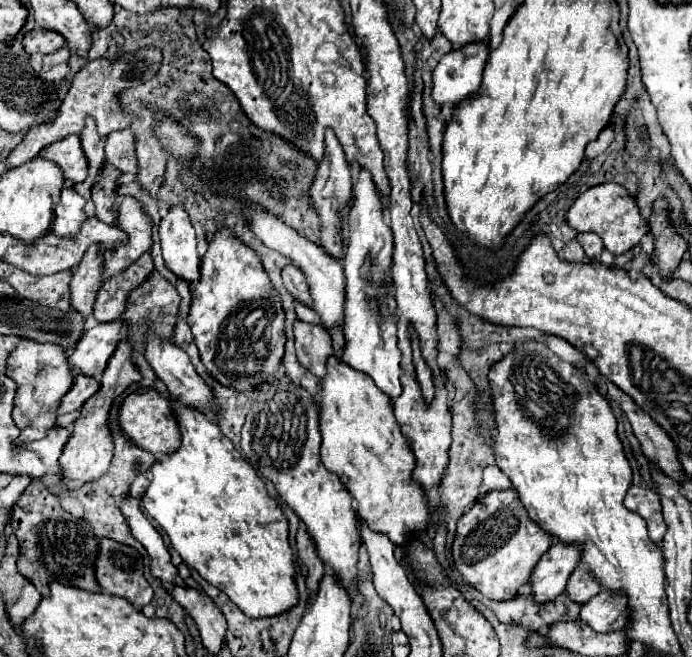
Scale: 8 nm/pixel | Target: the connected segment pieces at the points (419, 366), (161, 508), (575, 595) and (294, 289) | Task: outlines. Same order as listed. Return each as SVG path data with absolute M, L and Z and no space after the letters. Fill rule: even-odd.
M413 340L413 364L417 370L417 382L421 384L423 390L423 398L433 398L435 394L435 384L433 384L433 374L429 370L429 366L425 364L425 360L421 358L421 350L419 350L419 342Z
M149 334L145 358L153 366L157 378L167 384L171 400L185 406L185 410L175 408L183 436L181 448L165 460L155 462L155 466L151 468L153 480L143 496L143 508L167 532L171 546L181 554L183 562L195 568L203 580L225 592L229 600L241 608L243 614L257 620L289 612L293 606L297 606L299 592L295 586L295 556L289 546L287 516L283 514L279 502L269 496L263 480L257 476L253 466L243 460L231 440L223 436L219 426L203 414L219 414L219 404L209 384L205 384L195 372L189 356L173 342L165 342L159 340L155 334Z
M577 566L577 570L571 574L567 588L565 588L567 596L575 602L589 602L589 598L597 596L601 592L601 586L597 586L597 580L593 578L593 574L589 574L589 570L585 570L585 566Z
M295 264L285 266L283 284L293 294L295 300L299 300L301 304L313 308L313 298L311 298L311 292L309 292L309 286L307 286L307 280L305 280L305 274L301 272L301 268L297 268Z

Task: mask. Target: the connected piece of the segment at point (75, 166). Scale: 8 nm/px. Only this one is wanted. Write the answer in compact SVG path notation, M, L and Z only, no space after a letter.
M77 134L61 138L61 142L53 142L45 146L39 154L45 160L53 160L61 166L63 174L67 180L79 184L87 178L89 172L89 162L85 158L85 152L81 150L81 138Z

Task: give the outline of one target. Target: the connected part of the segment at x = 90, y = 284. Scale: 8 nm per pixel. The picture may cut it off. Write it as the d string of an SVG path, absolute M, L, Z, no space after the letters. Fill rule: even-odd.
M89 246L85 258L81 260L81 266L73 270L71 306L83 318L89 318L93 314L93 302L97 290L101 288L101 266L103 266L101 250L97 250L97 246Z

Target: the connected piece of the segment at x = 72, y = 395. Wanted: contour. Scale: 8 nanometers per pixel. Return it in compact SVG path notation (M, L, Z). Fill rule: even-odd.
M85 374L75 376L75 384L73 388L63 396L61 406L59 406L59 414L67 414L67 412L75 412L79 410L97 390L99 390L99 380L97 378L89 378Z

